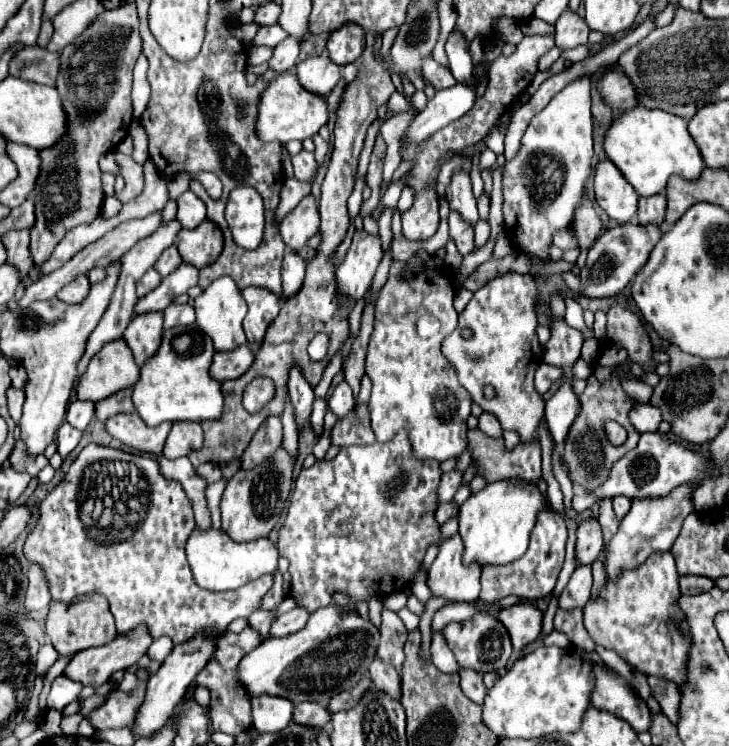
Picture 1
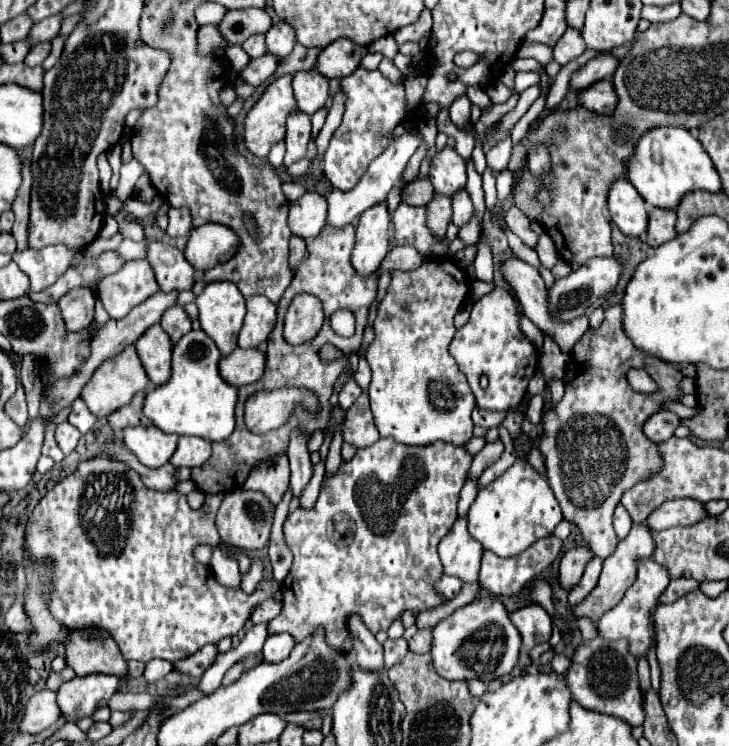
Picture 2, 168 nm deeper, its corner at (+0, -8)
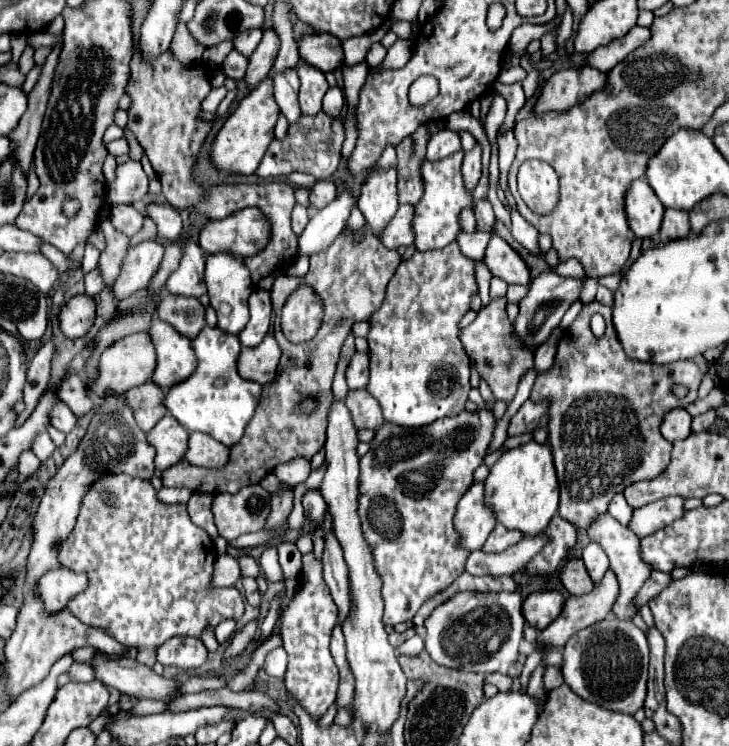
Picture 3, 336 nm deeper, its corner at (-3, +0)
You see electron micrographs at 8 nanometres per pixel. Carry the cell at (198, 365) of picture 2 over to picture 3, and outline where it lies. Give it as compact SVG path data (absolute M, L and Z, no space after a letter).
M206 326L192 340L192 348L198 358L198 368L190 378L168 390L164 404L188 432L210 434L214 440L232 448L244 436L246 424L254 416L254 410L262 396L262 384L244 380L236 370L242 348L238 336L222 332L220 328Z

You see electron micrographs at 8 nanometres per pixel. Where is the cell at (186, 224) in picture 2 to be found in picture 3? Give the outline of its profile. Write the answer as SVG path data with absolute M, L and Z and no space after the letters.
M152 202L146 206L146 214L148 214L148 218L154 220L154 224L158 228L158 236L176 240L182 234L182 218L174 206Z

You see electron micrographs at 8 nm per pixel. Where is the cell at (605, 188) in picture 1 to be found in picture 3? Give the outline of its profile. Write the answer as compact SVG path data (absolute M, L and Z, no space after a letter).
M646 180L632 182L626 194L626 216L632 232L638 238L650 238L658 234L662 216L664 216L662 202L654 196L654 190Z

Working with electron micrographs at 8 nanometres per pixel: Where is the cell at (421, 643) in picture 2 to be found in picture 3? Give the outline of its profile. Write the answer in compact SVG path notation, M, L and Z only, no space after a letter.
M414 636L414 638L406 640L404 644L400 644L400 646L396 648L398 656L400 656L400 654L420 654L422 650L424 650L424 640L422 640L420 636Z

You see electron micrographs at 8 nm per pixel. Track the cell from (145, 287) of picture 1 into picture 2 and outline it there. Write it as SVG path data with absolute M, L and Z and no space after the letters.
M133 260L133 262L125 262L123 268L111 276L105 276L99 282L99 298L103 302L103 308L107 310L107 314L111 318L123 318L133 306L141 304L143 300L147 300L149 296L153 296L155 292L159 292L159 284L155 280L155 274L151 270L151 264L147 260Z

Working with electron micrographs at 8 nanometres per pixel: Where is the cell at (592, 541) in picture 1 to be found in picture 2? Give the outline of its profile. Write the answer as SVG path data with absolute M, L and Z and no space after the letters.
M575 546L563 554L559 564L559 582L565 590L573 588L575 582L581 580L583 568L587 566L587 560L591 560L591 556L591 548L587 546Z

